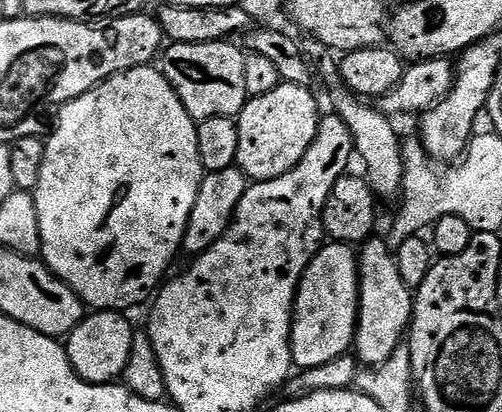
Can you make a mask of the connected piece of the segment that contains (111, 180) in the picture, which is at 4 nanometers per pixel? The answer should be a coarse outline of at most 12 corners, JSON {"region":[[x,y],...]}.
{"region":[[154,65],[59,109],[42,261],[92,311],[160,289],[205,173]]}

